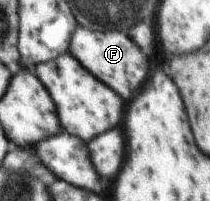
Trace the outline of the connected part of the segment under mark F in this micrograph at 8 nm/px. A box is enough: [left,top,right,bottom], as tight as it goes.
[68,26,149,100]

